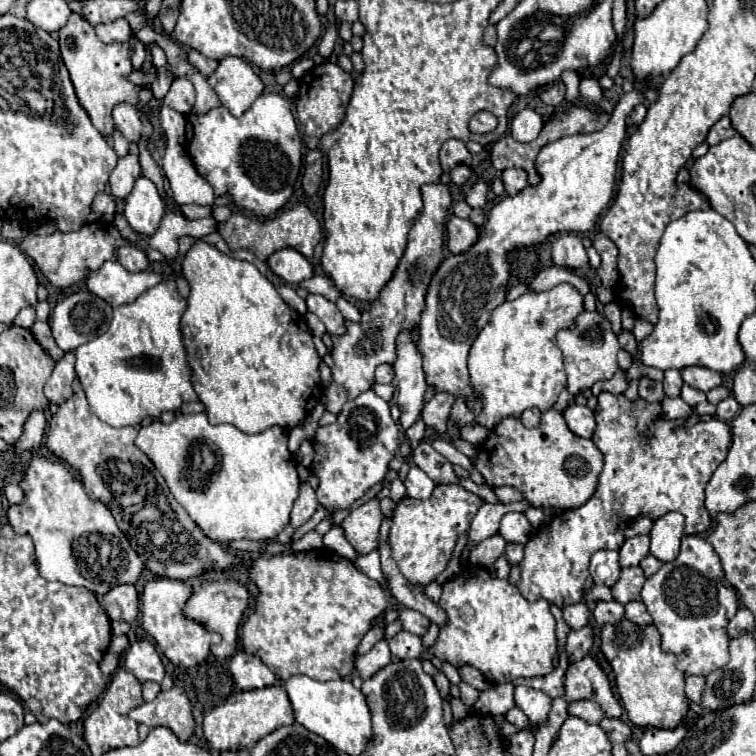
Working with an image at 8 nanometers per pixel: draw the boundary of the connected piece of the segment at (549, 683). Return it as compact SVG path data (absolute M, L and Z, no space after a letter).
M562 649L560 663L550 675L536 677L536 679L518 679L518 681L514 681L514 685L524 683L524 685L530 685L534 689L544 691L550 697L560 697L560 695L564 695L564 673L566 673L566 669L568 669L568 657L566 657L566 649Z

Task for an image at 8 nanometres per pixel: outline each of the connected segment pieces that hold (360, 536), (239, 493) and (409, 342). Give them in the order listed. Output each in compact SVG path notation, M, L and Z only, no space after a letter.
M370 499L358 509L350 511L350 515L342 521L342 529L350 545L360 553L370 553L378 547L378 531L384 515L380 511L378 499Z
M180 413L170 425L152 421L148 427L142 427L136 445L152 459L174 499L212 541L230 543L244 537L274 539L288 525L292 505L300 493L300 477L294 455L288 451L288 433L282 427L270 427L262 433L248 435L234 425L210 425L206 413Z
M400 333L398 337L398 359L394 363L396 383L398 383L398 407L400 407L400 425L410 429L422 415L426 381L422 371L420 353L416 349L414 333Z

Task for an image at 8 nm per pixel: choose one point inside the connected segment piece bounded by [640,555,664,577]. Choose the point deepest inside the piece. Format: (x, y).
(650, 565)

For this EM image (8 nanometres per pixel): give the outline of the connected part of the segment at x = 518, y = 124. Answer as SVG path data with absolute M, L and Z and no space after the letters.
M526 107L526 109L522 109L522 111L512 119L512 125L510 125L512 137L514 137L516 141L522 141L522 143L532 141L532 139L536 139L538 133L542 131L542 125L544 125L544 123L542 123L542 117L540 117L534 109Z

